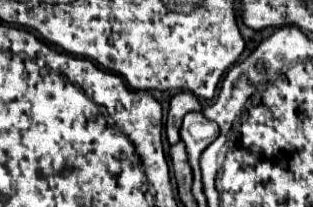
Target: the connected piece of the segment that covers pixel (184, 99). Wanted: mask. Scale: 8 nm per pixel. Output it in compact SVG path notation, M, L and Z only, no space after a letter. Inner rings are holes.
M177 93L171 99L171 107L169 107L169 115L167 115L167 125L165 125L167 141L171 145L179 141L179 129L181 129L181 121L183 121L185 113L201 111L201 109L203 109L203 105L201 105L201 101L193 93Z

